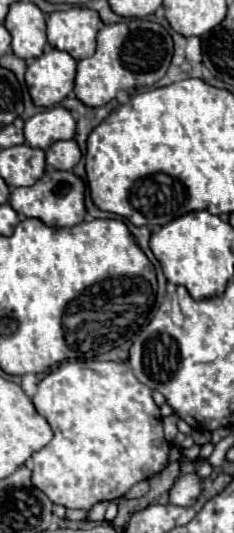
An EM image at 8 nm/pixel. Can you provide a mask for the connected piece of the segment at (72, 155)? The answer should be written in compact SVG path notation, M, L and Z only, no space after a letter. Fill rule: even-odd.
M74 139L70 141L56 141L50 149L46 149L46 163L60 171L70 171L74 165L78 165L82 153Z

